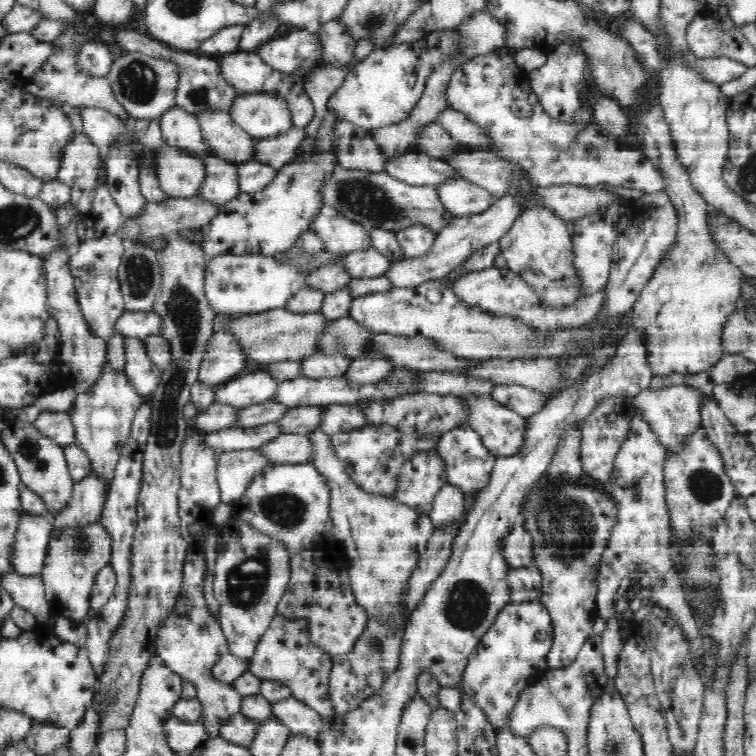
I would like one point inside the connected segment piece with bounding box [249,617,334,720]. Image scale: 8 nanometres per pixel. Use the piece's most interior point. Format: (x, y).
(283, 655)

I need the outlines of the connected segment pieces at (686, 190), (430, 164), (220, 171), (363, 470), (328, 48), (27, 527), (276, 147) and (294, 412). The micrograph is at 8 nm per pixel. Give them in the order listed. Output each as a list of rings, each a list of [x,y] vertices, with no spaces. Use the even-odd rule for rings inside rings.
[[[654,98],[651,106],[645,109],[643,118],[634,123],[637,132],[637,138],[642,140],[643,153],[648,155],[648,159],[660,166],[664,175],[669,180],[668,199],[674,208],[677,216],[677,235],[664,257],[664,260],[654,271],[652,278],[642,289],[638,300],[631,309],[634,312],[635,330],[640,335],[643,342],[645,359],[647,367],[651,372],[653,380],[670,380],[672,376],[696,376],[696,374],[706,374],[712,368],[716,368],[724,356],[728,354],[724,349],[723,333],[732,318],[735,308],[735,298],[741,293],[739,285],[742,272],[740,269],[732,266],[728,257],[714,244],[706,222],[706,213],[709,206],[700,199],[700,196],[694,193],[688,176],[678,162],[676,151],[673,145],[672,137],[666,120],[664,119],[659,100]]]
[[[423,152],[408,154],[398,160],[389,159],[388,174],[405,184],[436,190],[463,178],[447,161],[434,160]]]
[[[218,156],[204,160],[207,184],[200,198],[214,203],[230,203],[240,196],[241,183],[238,166]]]
[[[380,423],[371,424],[360,430],[329,435],[328,444],[343,466],[346,476],[360,492],[368,496],[396,500],[404,466],[418,454],[436,455],[440,440],[442,440],[440,431],[406,433],[400,425]]]
[[[332,20],[328,24],[316,27],[316,30],[324,42],[327,60],[330,60],[336,68],[348,64],[356,43],[349,38],[343,24],[339,20]]]
[[[25,514],[17,541],[15,571],[21,576],[41,577],[47,566],[54,526],[44,516]]]
[[[289,129],[285,134],[274,136],[274,138],[254,139],[254,144],[258,148],[256,159],[280,170],[290,162],[297,160],[306,138],[308,138],[306,129]]]
[[[322,405],[290,408],[284,420],[278,420],[278,423],[284,427],[287,434],[308,435],[320,430],[324,422],[324,412],[326,407]]]

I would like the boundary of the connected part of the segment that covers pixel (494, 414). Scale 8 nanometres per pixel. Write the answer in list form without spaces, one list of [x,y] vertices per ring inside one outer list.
[[[463,398],[472,407],[472,416],[468,424],[476,431],[482,439],[484,446],[498,459],[510,458],[516,454],[522,454],[528,442],[528,419],[508,410],[504,405],[494,401],[492,398]]]

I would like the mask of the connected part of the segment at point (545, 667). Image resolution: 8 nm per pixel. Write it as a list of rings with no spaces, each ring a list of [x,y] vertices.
[[[541,602],[513,603],[498,614],[496,624],[470,658],[462,691],[481,710],[497,735],[509,728],[512,712],[528,686],[538,685],[549,672],[548,652],[554,644],[554,624]]]

